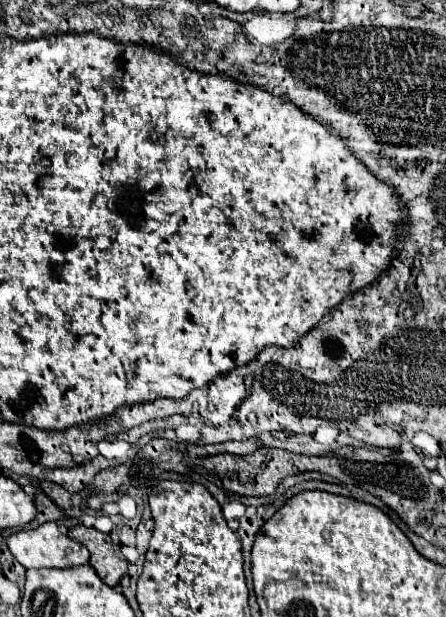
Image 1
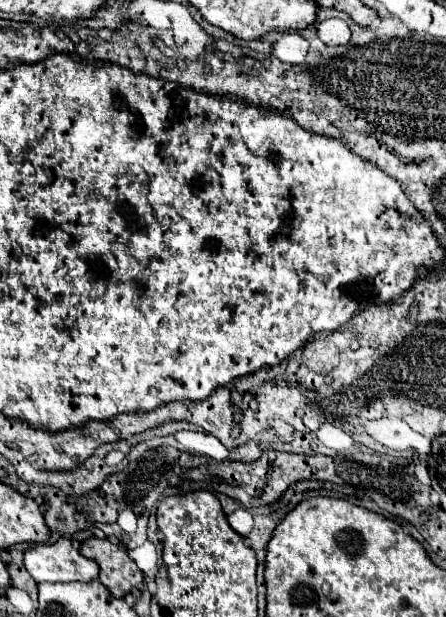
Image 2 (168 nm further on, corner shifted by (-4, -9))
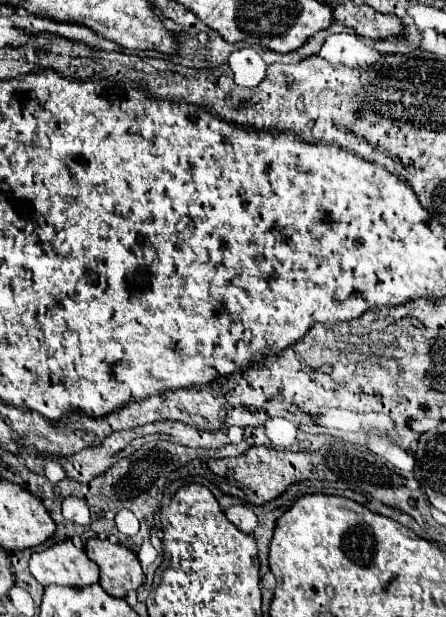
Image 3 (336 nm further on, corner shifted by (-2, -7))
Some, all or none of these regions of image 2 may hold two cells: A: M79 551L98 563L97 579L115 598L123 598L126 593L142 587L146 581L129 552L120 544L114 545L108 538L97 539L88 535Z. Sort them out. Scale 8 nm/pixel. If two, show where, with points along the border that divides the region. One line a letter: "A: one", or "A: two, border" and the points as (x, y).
A: one

